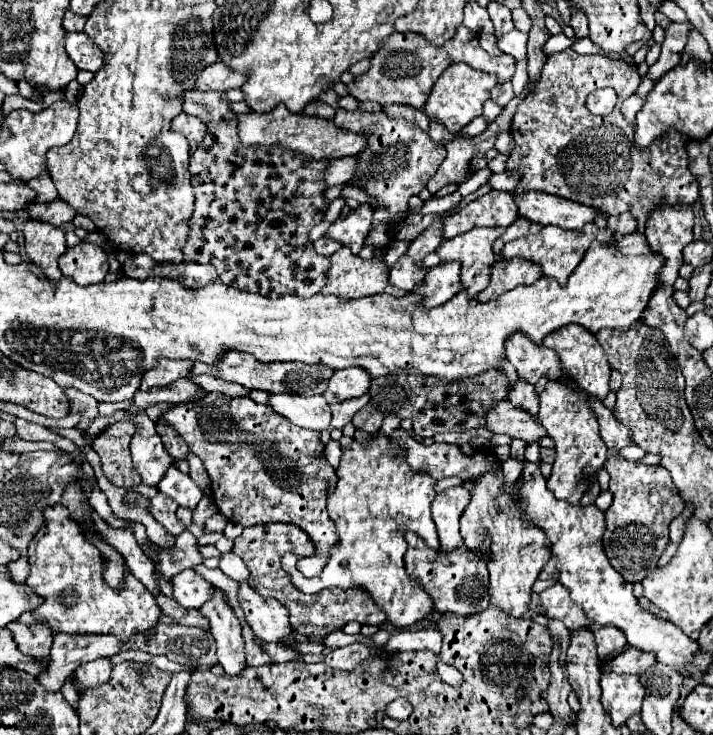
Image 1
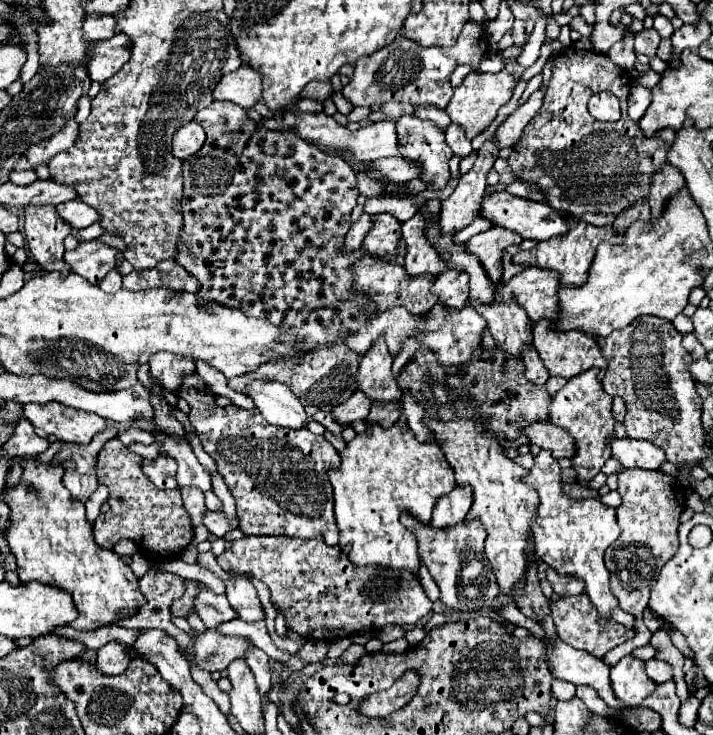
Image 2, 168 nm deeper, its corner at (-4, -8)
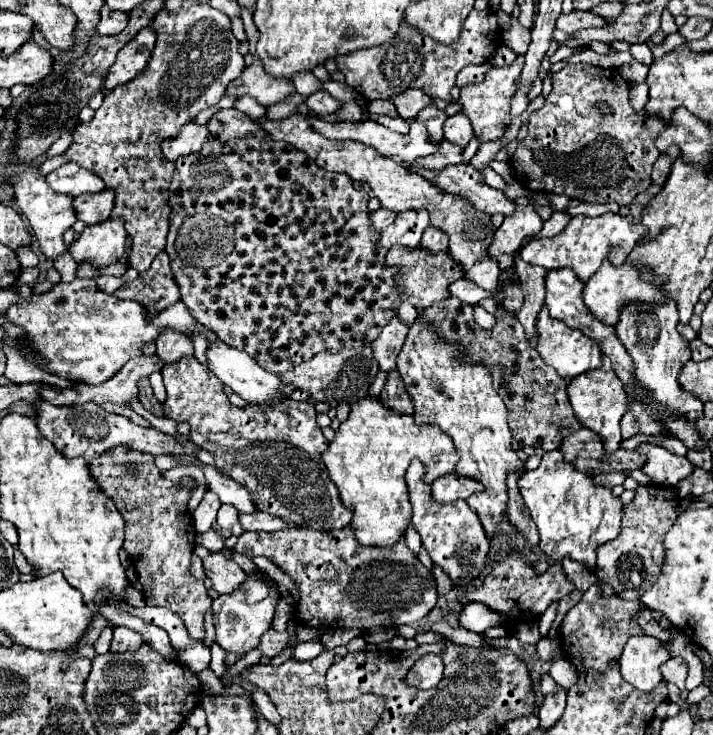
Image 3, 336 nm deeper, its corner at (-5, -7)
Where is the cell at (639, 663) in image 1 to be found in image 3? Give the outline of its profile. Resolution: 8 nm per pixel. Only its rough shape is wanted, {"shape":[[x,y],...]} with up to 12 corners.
{"shape":[[670,658],[660,668],[666,682],[684,690],[686,662]]}

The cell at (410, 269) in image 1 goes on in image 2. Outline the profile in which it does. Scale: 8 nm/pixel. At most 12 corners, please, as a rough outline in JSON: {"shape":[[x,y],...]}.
{"shape":[[419,215],[403,223],[409,275],[439,275],[447,263],[423,237]]}

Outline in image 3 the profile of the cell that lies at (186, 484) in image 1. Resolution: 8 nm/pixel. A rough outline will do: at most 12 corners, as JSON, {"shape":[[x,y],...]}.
{"shape":[[266,512],[240,514],[242,530],[282,530],[292,524]]}

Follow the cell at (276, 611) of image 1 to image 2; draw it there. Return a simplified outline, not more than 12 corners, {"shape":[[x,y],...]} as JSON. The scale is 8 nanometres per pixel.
{"shape":[[225,581],[225,595],[243,621],[265,617],[251,581]]}

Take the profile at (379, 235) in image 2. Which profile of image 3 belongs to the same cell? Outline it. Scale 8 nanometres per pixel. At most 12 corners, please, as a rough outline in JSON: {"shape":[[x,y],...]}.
{"shape":[[400,212],[380,232],[380,244],[418,248],[428,212]]}

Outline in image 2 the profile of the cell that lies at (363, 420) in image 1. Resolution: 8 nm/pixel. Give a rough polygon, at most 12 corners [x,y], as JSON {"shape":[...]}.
{"shape":[[375,401],[369,423],[391,427],[401,417],[393,401]]}

